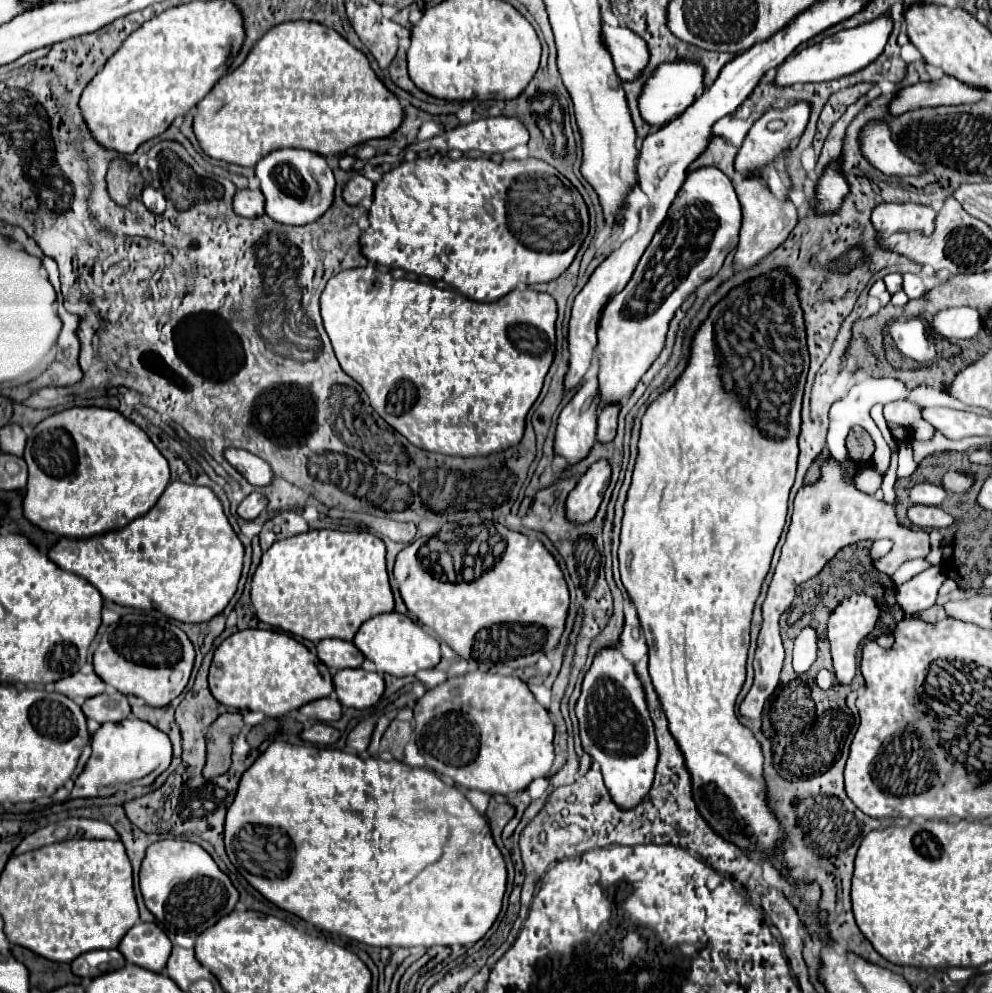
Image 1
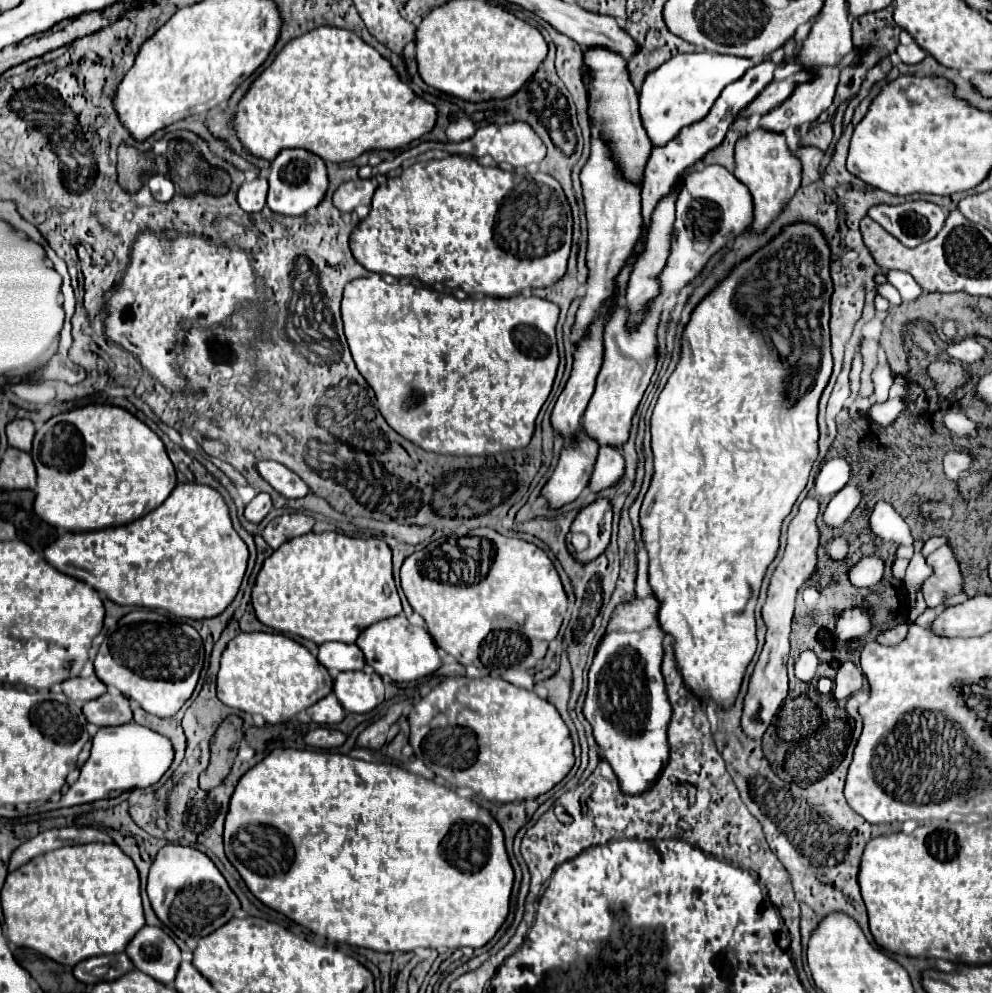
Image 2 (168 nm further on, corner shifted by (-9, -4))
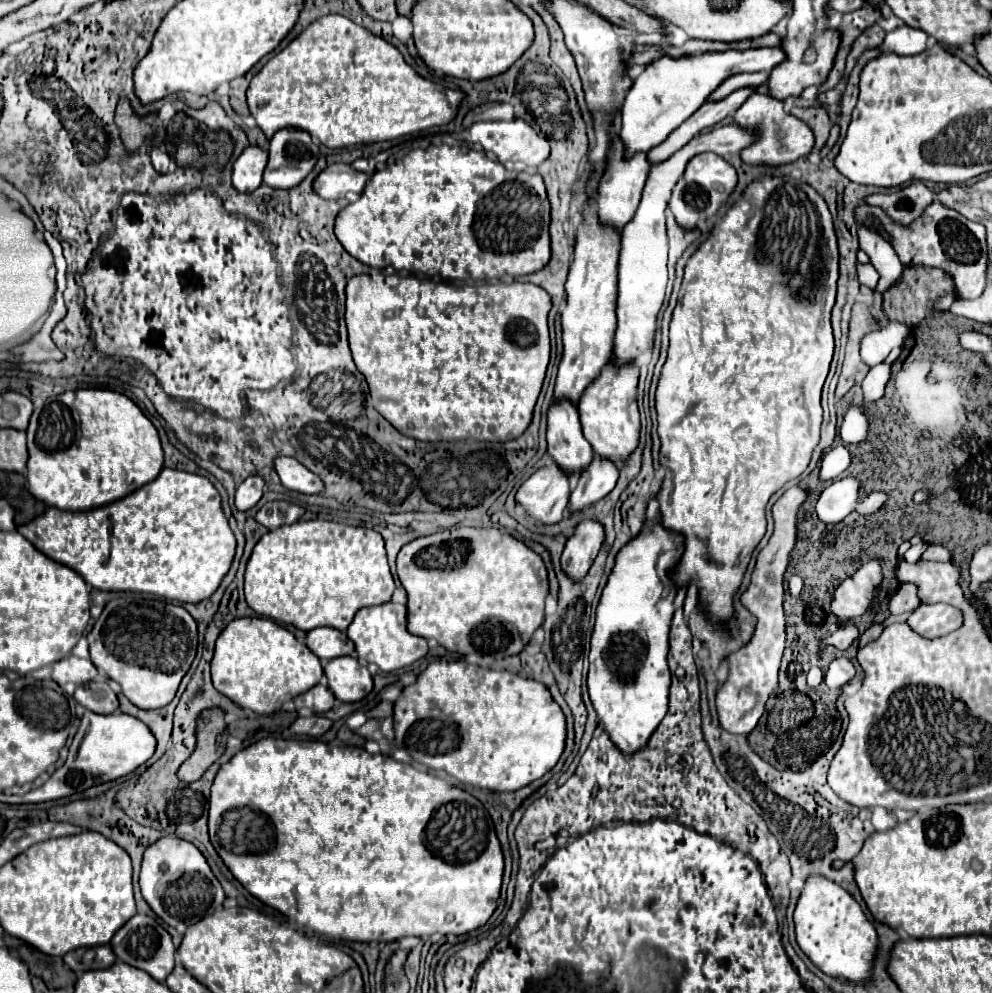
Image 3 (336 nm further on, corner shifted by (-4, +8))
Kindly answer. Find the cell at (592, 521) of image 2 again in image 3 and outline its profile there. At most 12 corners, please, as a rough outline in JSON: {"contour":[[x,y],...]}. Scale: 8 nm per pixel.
{"contour":[[578,524],[560,560],[564,574],[580,582],[602,542],[602,524]]}

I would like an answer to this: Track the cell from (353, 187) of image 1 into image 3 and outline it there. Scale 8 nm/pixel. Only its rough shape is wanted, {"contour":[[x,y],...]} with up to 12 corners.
{"contour":[[336,162],[312,182],[324,200],[360,194],[368,176]]}

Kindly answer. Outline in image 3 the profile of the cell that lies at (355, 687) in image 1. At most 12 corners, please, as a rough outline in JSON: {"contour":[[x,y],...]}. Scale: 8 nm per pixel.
{"contour":[[354,656],[324,668],[338,700],[358,702],[372,690],[368,668]]}

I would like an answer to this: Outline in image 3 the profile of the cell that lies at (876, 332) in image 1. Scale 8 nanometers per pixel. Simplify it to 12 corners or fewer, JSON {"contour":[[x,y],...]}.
{"contour":[[906,266],[884,292],[892,322],[916,326],[954,282],[946,272]]}

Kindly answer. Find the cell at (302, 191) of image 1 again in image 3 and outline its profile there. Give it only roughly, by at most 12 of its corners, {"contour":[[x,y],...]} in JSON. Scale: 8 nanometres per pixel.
{"contour":[[298,128],[270,140],[264,184],[290,190],[318,160]]}

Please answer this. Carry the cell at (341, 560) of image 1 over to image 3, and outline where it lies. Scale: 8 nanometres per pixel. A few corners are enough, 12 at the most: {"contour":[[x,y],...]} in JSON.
{"contour":[[328,520],[264,534],[248,606],[346,630],[394,592],[376,530]]}

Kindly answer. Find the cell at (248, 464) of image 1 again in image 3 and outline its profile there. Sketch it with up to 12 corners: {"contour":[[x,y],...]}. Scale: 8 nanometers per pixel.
{"contour":[[276,458],[282,486],[322,494],[322,480],[296,458]]}

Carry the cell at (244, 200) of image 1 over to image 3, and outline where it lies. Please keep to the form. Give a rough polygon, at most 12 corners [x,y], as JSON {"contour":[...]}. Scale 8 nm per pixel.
{"contour":[[246,146],[232,168],[232,184],[252,192],[262,184],[268,152]]}

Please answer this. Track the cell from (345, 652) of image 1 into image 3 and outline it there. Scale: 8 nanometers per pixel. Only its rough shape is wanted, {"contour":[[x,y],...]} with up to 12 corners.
{"contour":[[316,628],[306,646],[318,658],[338,658],[354,652],[346,632]]}

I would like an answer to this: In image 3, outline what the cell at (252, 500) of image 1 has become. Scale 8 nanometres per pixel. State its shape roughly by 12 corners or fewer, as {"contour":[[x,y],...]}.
{"contour":[[248,476],[236,486],[234,504],[250,510],[264,494],[264,480]]}

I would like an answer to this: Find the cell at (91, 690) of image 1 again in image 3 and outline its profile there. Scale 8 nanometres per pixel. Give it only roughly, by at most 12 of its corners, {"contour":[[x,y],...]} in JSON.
{"contour":[[74,654],[52,664],[58,684],[90,682],[98,670]]}

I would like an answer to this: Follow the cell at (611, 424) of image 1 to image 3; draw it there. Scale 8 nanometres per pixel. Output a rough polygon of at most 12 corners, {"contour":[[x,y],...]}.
{"contour":[[594,456],[570,494],[570,514],[612,492],[618,468]]}

